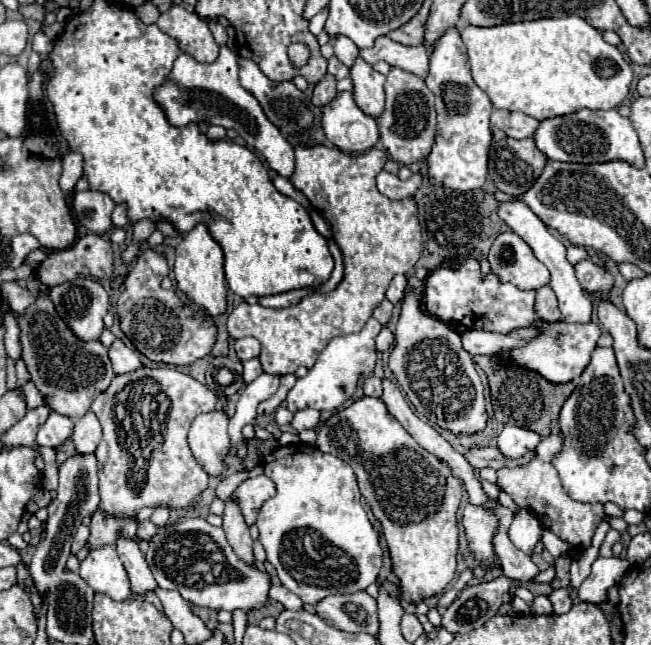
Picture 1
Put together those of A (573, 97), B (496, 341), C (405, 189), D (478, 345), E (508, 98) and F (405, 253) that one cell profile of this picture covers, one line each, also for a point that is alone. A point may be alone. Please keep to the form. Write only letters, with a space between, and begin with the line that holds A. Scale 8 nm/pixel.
A E
B D
C
F

